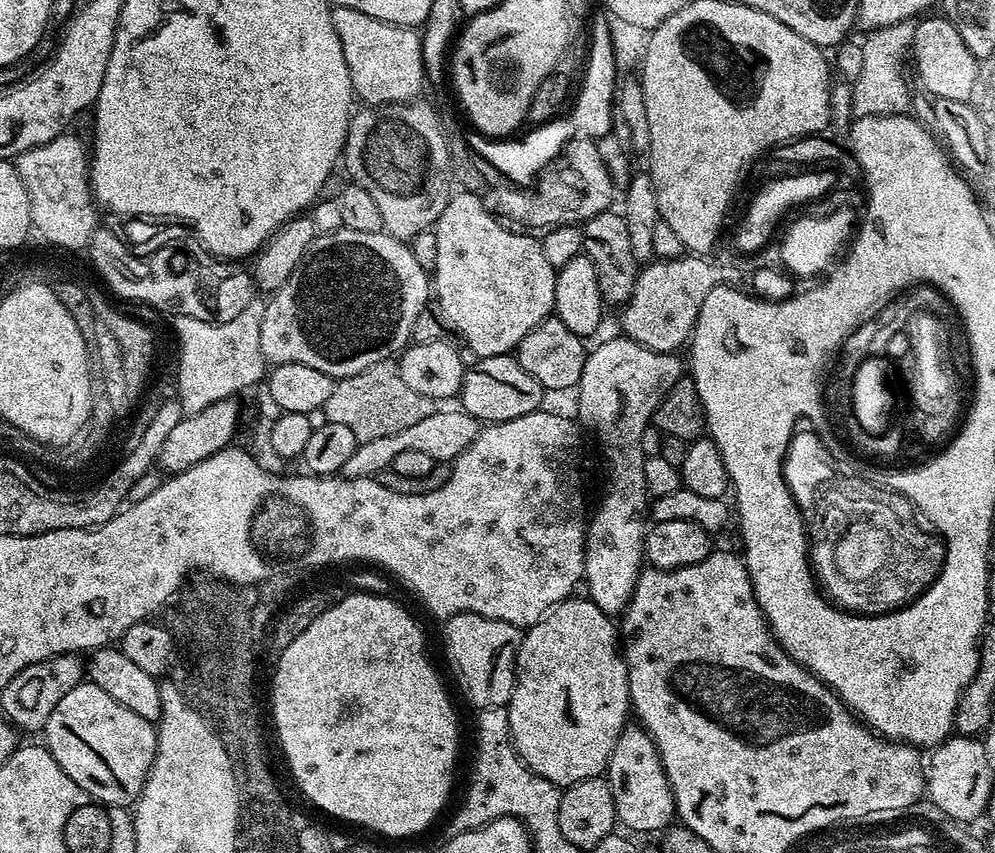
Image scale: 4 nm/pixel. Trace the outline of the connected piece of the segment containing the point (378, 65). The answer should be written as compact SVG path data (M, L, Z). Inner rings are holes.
M339 6L333 7L332 21L338 42L342 42L352 91L359 99L360 96L364 99L365 105L403 104L419 97L416 95L420 87L426 84L419 31L408 26L387 24L378 18L370 18L370 14Z

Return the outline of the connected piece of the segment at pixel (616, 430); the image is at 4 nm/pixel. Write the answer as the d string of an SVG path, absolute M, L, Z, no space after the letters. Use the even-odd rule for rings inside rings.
M623 334L617 336L589 351L583 364L582 378L576 387L579 414L577 417L583 427L588 426L594 430L602 444L602 452L608 459L608 476L602 505L597 508L593 520L591 517L585 537L584 587L588 590L587 597L595 602L600 610L611 616L623 613L628 607L629 598L632 597L633 588L644 566L644 542L648 529L650 497L645 482L645 456L640 446L640 438L647 426L651 425L657 407L684 374L677 353L652 351Z

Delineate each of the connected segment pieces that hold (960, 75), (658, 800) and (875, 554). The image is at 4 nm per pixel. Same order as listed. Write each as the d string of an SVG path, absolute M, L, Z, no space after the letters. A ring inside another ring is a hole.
M937 14L922 21L920 25L917 23L912 29L910 56L916 59L916 72L920 75L921 86L932 98L966 101L968 88L972 88L973 55L966 50L966 42L948 19Z
M629 722L620 731L618 742L614 742L614 750L608 759L606 779L610 786L610 794L614 794L617 821L623 827L625 824L629 833L660 834L673 823L676 803L672 787L668 785L668 775L662 766L662 758L652 735L639 723Z
M831 472L814 486L808 504L796 500L796 506L804 519L810 567L819 587L837 609L849 614L887 614L899 610L911 604L916 597L923 596L944 568L946 545L939 535L920 529L921 521L911 502L861 476L841 474L838 478L832 478Z

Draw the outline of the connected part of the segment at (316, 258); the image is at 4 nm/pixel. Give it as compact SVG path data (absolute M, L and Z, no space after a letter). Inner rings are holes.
M342 227L337 232L326 232L317 235L312 241L308 255L300 263L300 267L286 281L280 289L271 293L265 306L265 317L262 318L261 354L269 365L277 364L305 364L314 366L314 370L322 370L322 374L332 377L333 381L345 380L348 376L358 374L370 366L383 360L392 360L397 354L404 351L412 340L414 322L418 322L418 310L430 300L430 272L429 269L418 266L418 258L414 258L411 247L403 240L396 240L387 232L362 234L362 230L350 230Z

